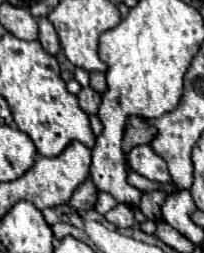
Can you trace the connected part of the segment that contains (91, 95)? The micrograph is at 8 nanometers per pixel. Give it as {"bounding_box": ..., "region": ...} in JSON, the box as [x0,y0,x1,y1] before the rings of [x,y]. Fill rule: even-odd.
{"bounding_box":[77,88,101,114],"region":[[[81,88],[77,98],[79,98],[79,106],[87,114],[97,114],[97,108],[101,104],[101,94],[97,90],[93,90],[93,88]]]}

